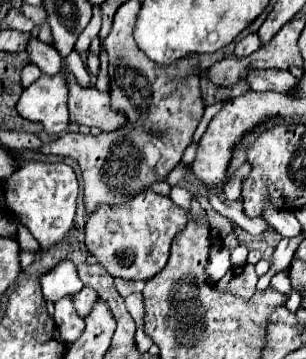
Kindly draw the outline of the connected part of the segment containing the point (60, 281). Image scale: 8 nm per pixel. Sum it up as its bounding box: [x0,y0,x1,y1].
[40,261,84,303]

